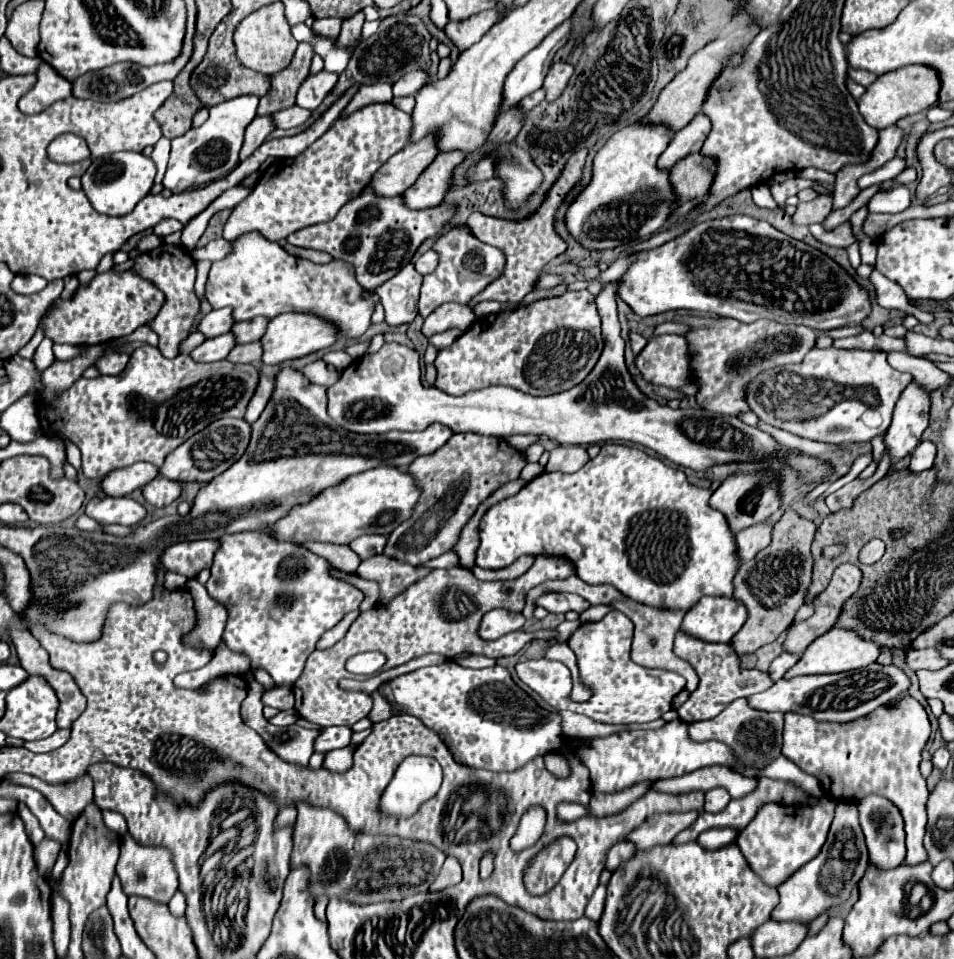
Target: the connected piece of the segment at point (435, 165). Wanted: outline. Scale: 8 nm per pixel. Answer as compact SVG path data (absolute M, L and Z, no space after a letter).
M448 151L440 153L416 179L416 183L402 195L404 205L408 209L428 209L442 201L446 191L450 189L452 169L464 161L464 151Z

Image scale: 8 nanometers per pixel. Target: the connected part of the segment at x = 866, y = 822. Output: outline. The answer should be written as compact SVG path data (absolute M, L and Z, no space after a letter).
M880 795L858 801L860 825L866 835L870 861L880 869L892 869L906 857L904 823L898 807Z

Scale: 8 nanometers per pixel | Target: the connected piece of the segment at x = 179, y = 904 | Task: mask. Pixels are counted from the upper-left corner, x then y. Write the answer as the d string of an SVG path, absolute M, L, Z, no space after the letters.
M176 891L174 897L170 899L168 907L170 907L170 913L172 913L174 917L184 917L184 909L186 909L186 899L184 899L184 895L182 895L180 891Z

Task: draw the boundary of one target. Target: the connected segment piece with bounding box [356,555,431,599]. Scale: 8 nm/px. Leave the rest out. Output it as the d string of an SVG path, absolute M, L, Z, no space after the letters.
M374 555L370 559L364 559L356 571L362 579L378 581L382 599L394 599L396 595L406 590L406 587L424 578L430 572L430 568L414 567L404 561L392 561L390 557L384 555Z

